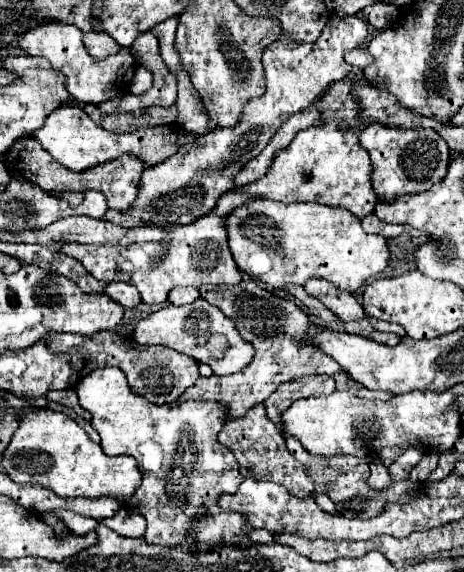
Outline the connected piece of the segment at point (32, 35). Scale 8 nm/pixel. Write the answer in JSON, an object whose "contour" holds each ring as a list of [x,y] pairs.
{"contour":[[[47,22],[47,24],[41,24],[37,28],[27,30],[23,34],[23,38],[19,40],[19,46],[31,56],[47,58],[51,62],[51,66],[65,76],[69,94],[79,102],[99,104],[99,102],[105,102],[109,98],[127,94],[127,86],[129,86],[129,82],[135,74],[135,68],[137,68],[137,62],[135,62],[131,50],[121,48],[115,56],[99,60],[87,52],[87,48],[83,44],[83,36],[85,36],[85,32],[73,24]]]}

